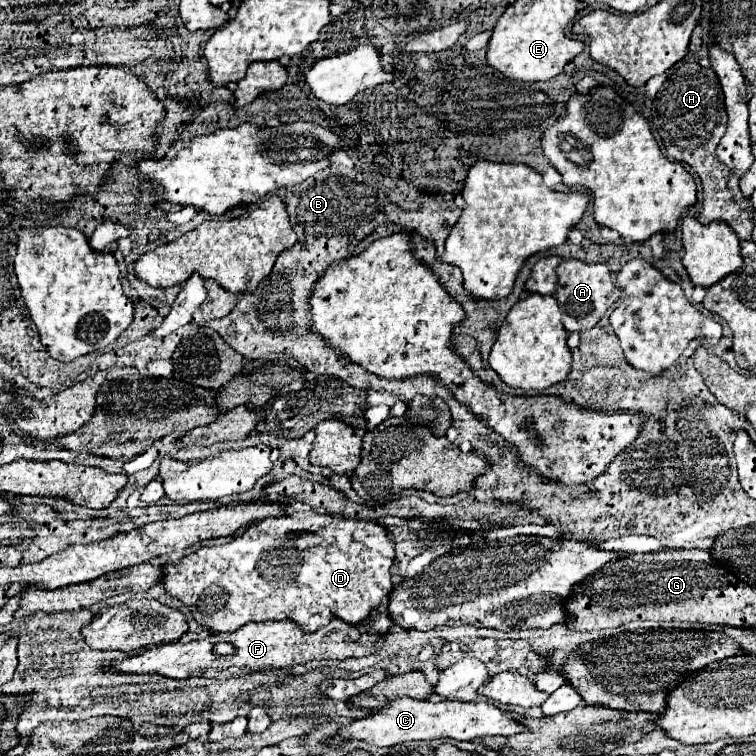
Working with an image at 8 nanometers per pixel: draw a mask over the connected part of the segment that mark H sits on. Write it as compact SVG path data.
M680 61L666 71L666 83L660 87L656 97L652 99L652 125L658 131L664 149L670 159L686 163L700 177L702 183L702 213L698 221L702 225L710 225L714 221L722 221L730 225L730 229L742 239L752 239L752 213L750 209L740 207L730 189L730 169L720 163L716 157L716 147L726 131L726 109L724 109L724 93L716 73L710 67L702 67L698 63Z

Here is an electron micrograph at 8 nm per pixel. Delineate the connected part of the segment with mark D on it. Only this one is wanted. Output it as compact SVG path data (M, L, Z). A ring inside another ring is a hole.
M294 502L288 506L287 510L278 515L278 517L268 517L264 521L258 521L254 525L250 525L242 535L238 535L236 539L232 539L230 543L224 543L224 545L212 545L212 547L200 547L198 551L182 557L178 561L178 565L174 563L166 563L164 569L162 569L162 585L166 589L168 595L172 595L174 599L182 601L194 615L194 619L198 621L200 627L212 631L212 633L224 633L224 631L234 631L234 629L240 629L242 625L250 623L250 621L282 621L282 619L290 619L298 625L300 631L306 631L306 633L314 633L318 631L320 627L328 625L334 617L350 623L350 625L360 625L368 619L370 611L376 609L382 599L392 591L392 573L390 573L390 567L394 563L394 541L388 533L388 529L384 525L380 525L378 521L359 520L359 519L336 519L332 515L326 513L319 514L314 513L309 505L300 502ZM293 532L295 535L288 537L288 533Z

